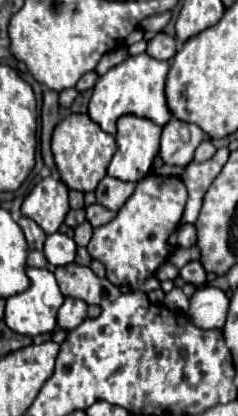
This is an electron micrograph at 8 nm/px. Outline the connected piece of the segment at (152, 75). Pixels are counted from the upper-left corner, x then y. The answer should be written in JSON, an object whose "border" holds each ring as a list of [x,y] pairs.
{"border":[[[148,54],[126,58],[122,64],[110,68],[104,76],[98,78],[90,104],[88,104],[88,116],[108,134],[114,134],[116,120],[124,114],[142,116],[164,126],[172,118],[166,106],[166,96],[164,96],[164,82],[166,82],[168,68],[170,68],[168,62],[156,60]]]}

